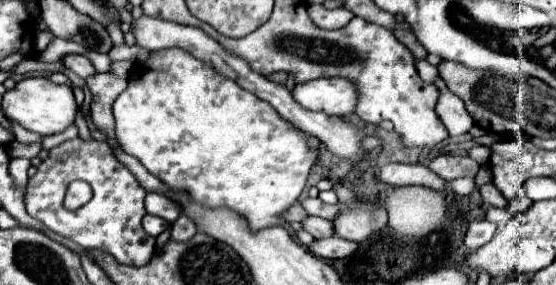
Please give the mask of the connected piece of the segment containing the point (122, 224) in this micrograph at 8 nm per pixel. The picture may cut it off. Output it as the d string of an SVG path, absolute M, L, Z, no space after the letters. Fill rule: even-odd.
M81 137L69 139L69 141L53 147L49 151L49 157L45 161L41 161L41 165L37 167L37 173L29 179L29 187L27 187L27 193L25 193L27 213L31 217L39 219L51 231L69 237L71 241L75 241L77 245L81 245L87 251L89 249L101 249L101 251L111 253L123 265L145 265L155 253L155 239L149 237L141 227L141 219L147 213L145 207L143 207L143 199L145 199L145 189L137 183L133 173L113 157L111 147L103 141L85 141ZM75 179L87 181L93 189L93 197L81 209L67 211L63 207L63 197L65 197L67 185Z

